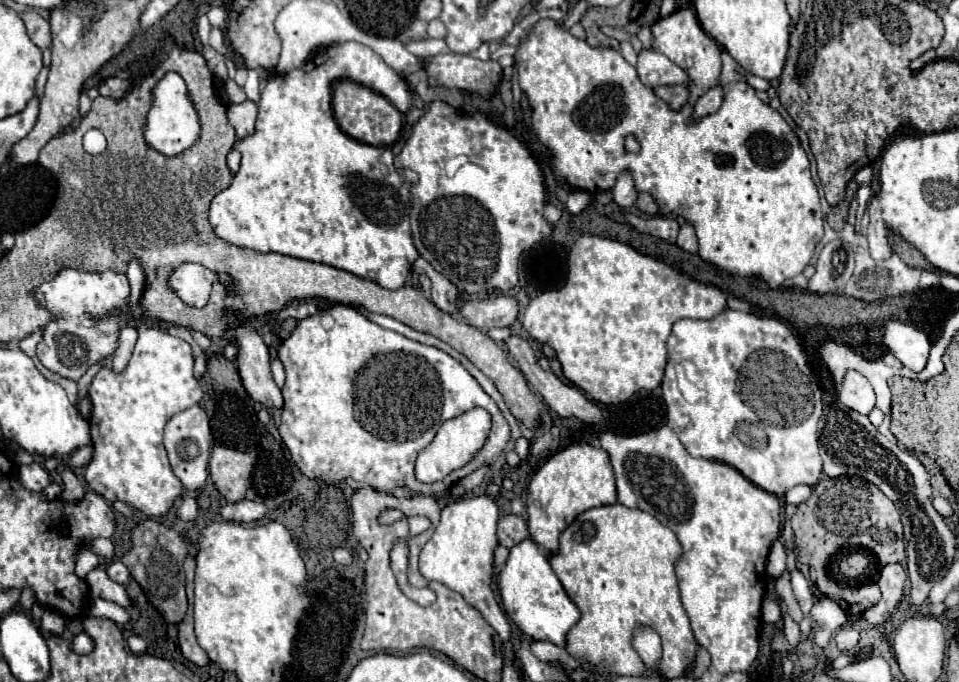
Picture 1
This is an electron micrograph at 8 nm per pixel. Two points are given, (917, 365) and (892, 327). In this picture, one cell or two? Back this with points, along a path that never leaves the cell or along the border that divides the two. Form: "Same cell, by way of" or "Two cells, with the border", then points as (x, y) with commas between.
Same cell, by way of (905, 348)

